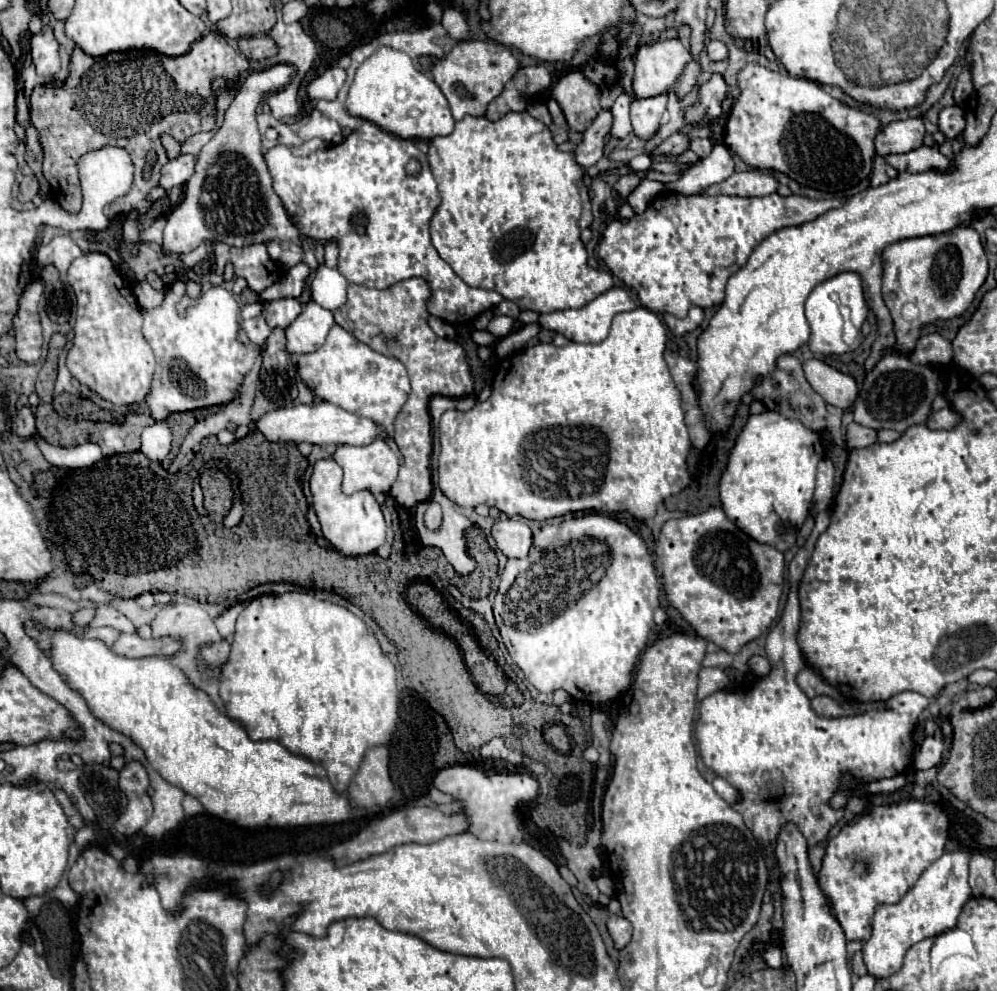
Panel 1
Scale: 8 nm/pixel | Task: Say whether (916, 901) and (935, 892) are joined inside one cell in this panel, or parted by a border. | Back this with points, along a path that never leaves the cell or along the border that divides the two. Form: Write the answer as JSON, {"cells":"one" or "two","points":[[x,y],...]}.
{"cells":"one","points":[[923,894]]}

